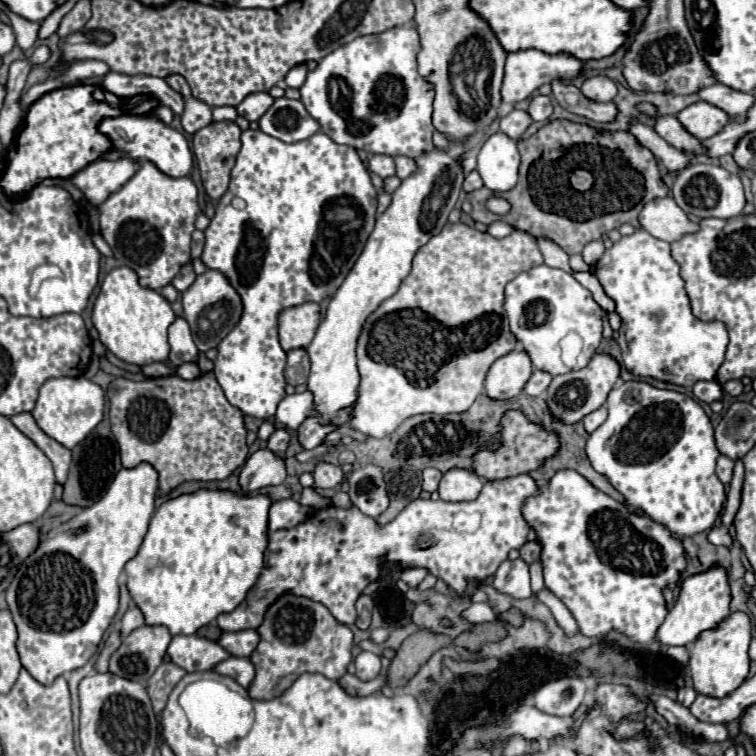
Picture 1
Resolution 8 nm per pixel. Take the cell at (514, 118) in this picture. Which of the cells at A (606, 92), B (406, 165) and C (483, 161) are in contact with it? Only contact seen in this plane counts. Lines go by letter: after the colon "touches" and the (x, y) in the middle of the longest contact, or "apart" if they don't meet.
A: apart
B: apart
C: touches (506, 135)

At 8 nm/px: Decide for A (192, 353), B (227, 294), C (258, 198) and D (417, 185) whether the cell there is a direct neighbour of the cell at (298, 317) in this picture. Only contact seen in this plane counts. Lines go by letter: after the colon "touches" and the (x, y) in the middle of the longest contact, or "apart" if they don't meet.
A: apart
B: apart
C: touches (280, 314)
D: touches (316, 329)

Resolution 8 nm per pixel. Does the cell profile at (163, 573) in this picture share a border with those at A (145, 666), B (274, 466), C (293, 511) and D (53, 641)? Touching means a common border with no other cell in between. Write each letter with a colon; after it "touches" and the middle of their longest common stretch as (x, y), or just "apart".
A: touches (159, 625)
B: touches (247, 494)
C: touches (267, 518)
D: touches (140, 544)

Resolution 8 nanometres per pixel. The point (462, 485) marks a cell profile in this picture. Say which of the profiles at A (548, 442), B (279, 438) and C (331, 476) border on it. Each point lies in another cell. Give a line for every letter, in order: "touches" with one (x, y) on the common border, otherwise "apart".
A: touches (477, 475)
B: apart
C: apart

